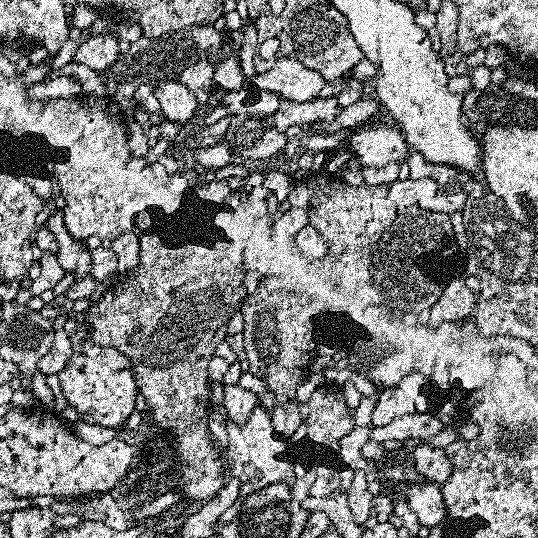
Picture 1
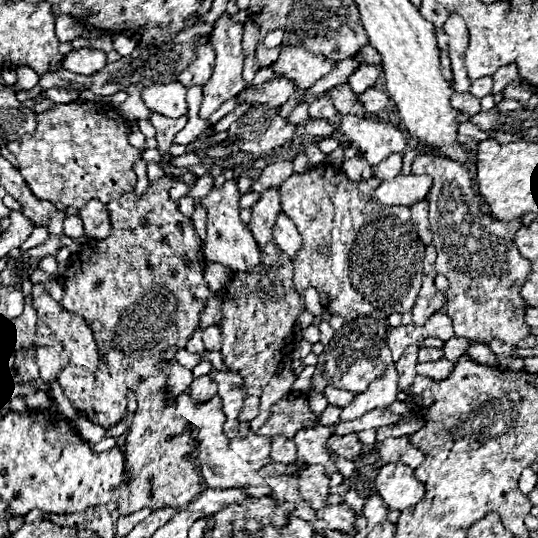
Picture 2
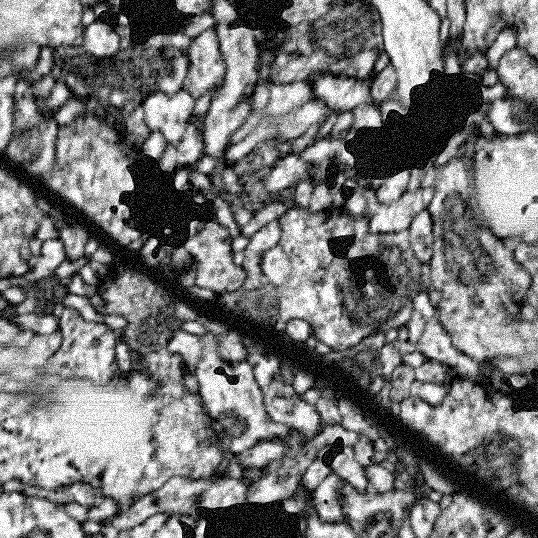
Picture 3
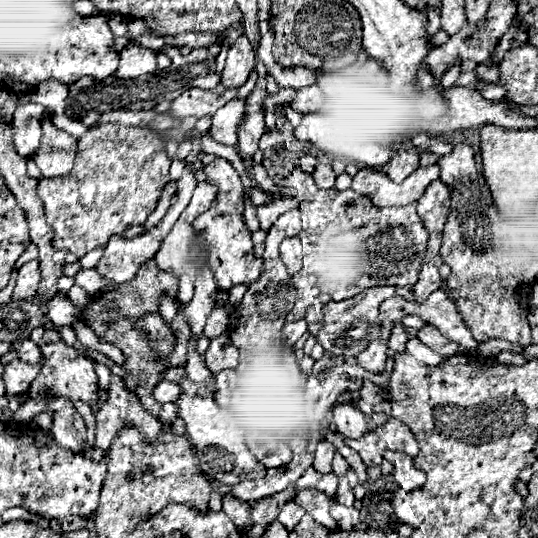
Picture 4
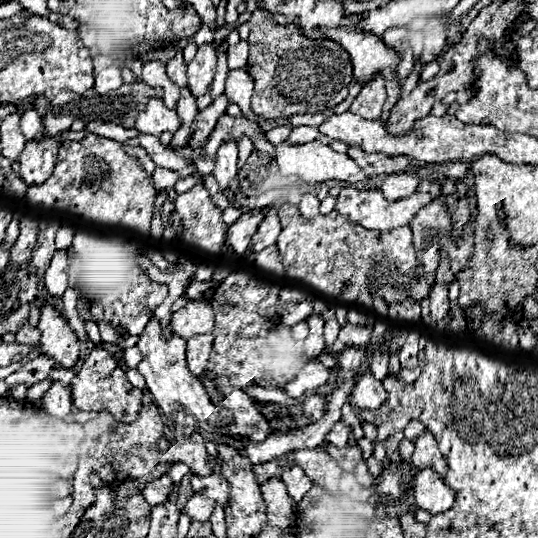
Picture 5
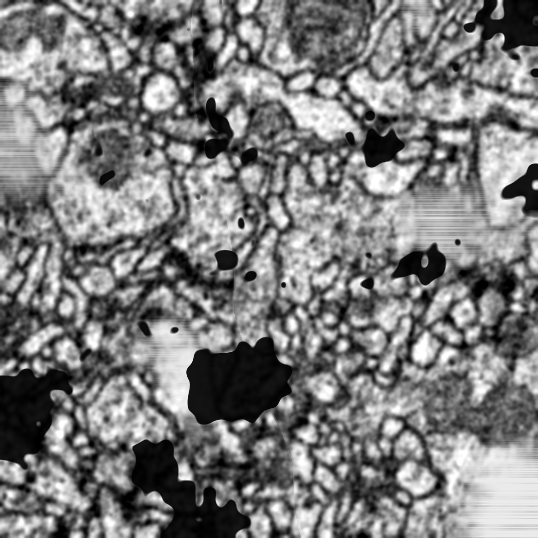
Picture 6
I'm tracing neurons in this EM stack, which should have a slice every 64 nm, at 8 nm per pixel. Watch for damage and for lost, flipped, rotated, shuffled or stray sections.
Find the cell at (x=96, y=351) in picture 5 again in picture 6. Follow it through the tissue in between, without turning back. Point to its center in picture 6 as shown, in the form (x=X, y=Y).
(x=118, y=416)

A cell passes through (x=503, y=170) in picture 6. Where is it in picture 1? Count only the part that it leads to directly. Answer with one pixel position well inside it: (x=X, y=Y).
(x=527, y=170)

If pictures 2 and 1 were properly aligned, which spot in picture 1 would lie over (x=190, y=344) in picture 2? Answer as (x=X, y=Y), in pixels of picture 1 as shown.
(x=217, y=349)

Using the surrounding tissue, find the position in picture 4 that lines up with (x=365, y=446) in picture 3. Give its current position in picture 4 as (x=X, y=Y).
(x=339, y=491)

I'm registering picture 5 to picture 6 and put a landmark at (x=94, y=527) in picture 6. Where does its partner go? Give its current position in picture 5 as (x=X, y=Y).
(x=76, y=492)

